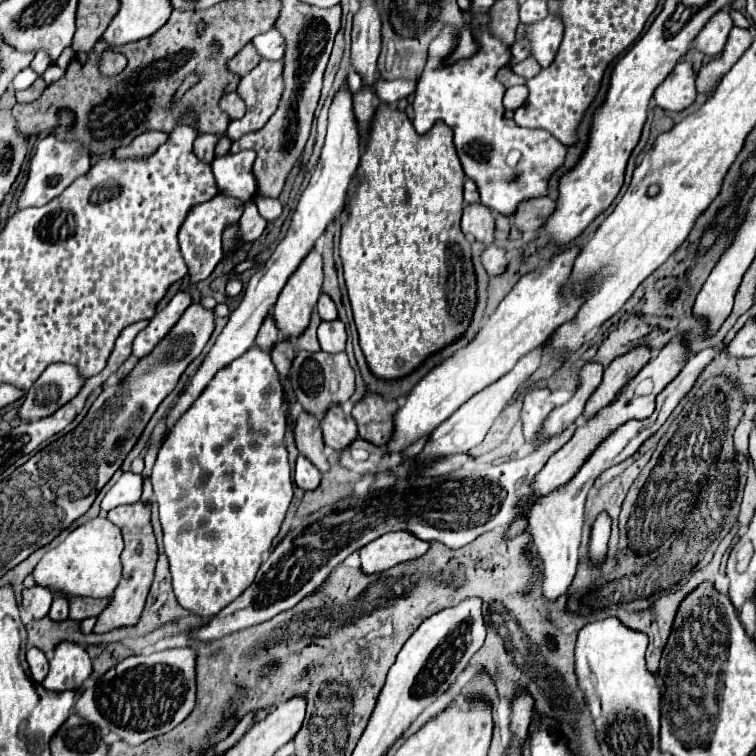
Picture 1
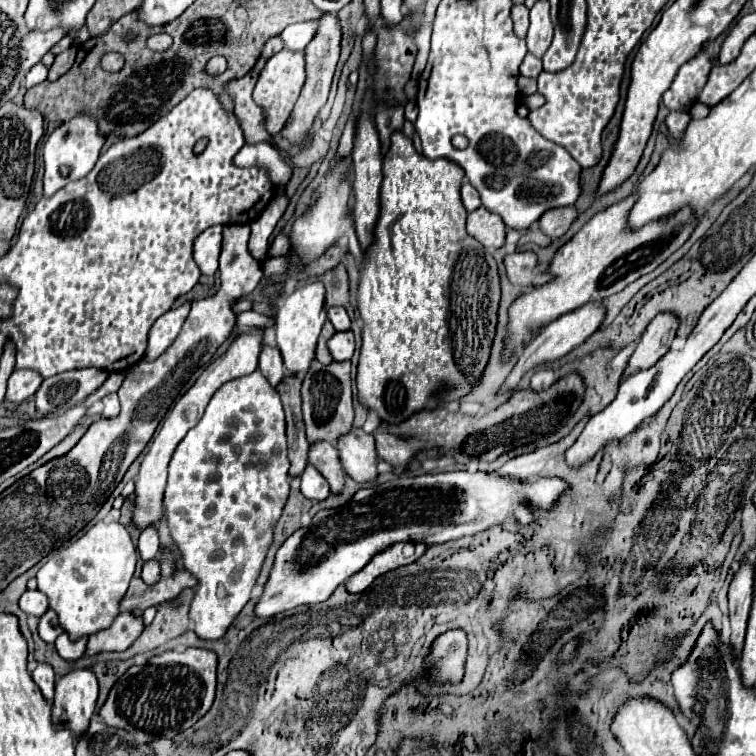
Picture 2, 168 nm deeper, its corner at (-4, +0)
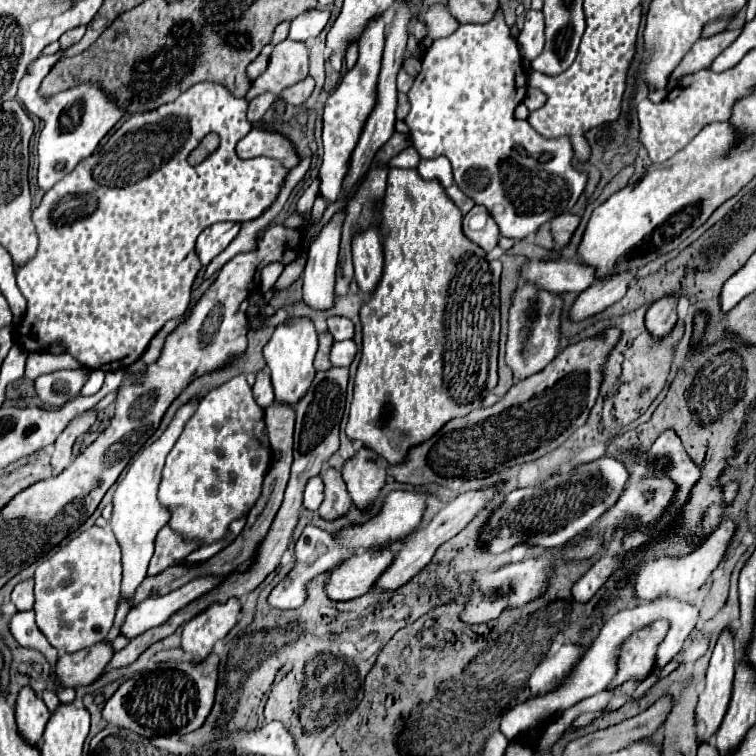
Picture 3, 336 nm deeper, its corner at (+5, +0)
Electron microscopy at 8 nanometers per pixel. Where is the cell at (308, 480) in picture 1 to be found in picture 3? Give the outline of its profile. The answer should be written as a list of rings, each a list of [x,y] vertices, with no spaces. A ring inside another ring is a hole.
[[[312,477],[304,491],[304,507],[310,511],[316,511],[322,503],[322,497],[324,497],[324,483],[320,477]]]

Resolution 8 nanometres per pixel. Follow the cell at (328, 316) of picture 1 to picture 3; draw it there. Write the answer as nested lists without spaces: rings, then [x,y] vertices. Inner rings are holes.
[[[328,317],[328,331],[334,341],[346,341],[354,337],[354,323],[346,317]]]

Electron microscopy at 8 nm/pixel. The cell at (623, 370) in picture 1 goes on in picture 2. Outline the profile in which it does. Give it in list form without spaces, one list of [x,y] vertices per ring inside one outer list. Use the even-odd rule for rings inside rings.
[[[661,313],[649,323],[649,327],[641,335],[641,339],[623,371],[623,381],[639,369],[653,367],[669,351],[677,325],[679,325],[677,319],[671,317],[669,313]]]

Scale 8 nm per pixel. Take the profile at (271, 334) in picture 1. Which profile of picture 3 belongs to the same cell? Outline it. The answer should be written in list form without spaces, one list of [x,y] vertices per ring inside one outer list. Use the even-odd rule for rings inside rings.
[[[264,371],[256,375],[256,383],[252,387],[252,393],[254,393],[254,399],[258,401],[258,405],[262,409],[266,409],[266,405],[274,403],[274,391],[272,391],[272,385],[270,385],[270,377]]]

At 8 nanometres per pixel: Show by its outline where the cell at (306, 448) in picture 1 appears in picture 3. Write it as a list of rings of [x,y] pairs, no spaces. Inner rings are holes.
[[[328,469],[322,473],[324,481],[324,501],[318,509],[318,515],[326,521],[334,521],[338,517],[344,517],[352,505],[352,499],[346,491],[346,483],[342,479],[342,473],[338,469]]]

